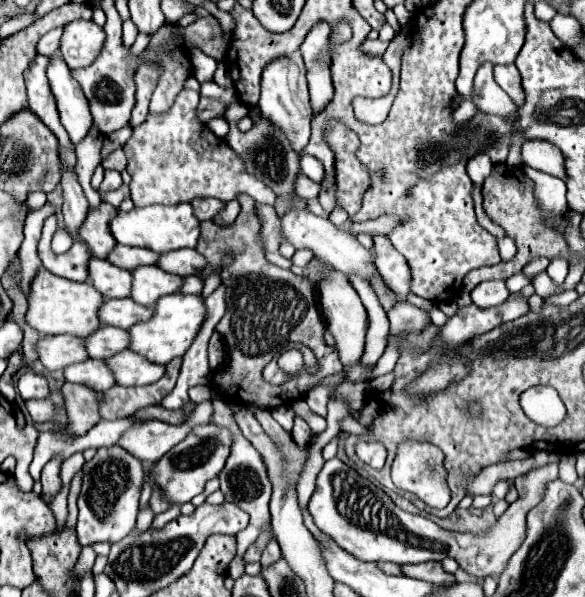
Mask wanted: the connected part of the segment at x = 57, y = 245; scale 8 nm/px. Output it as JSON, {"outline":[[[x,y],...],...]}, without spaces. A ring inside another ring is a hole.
{"outline":[[[58,230],[56,234],[54,234],[54,238],[52,238],[52,252],[56,252],[56,254],[62,254],[62,252],[66,252],[70,246],[72,246],[72,236],[66,232],[66,230]]]}

